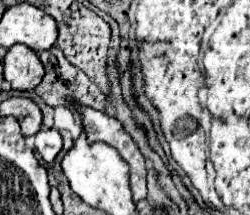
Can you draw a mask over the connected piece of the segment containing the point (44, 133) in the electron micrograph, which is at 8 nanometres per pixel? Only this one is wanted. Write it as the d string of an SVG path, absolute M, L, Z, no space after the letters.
M43 128L35 134L35 148L37 152L41 154L41 158L47 162L47 164L53 164L53 160L57 158L59 150L63 148L63 140L61 140L61 134L55 130L55 128Z

